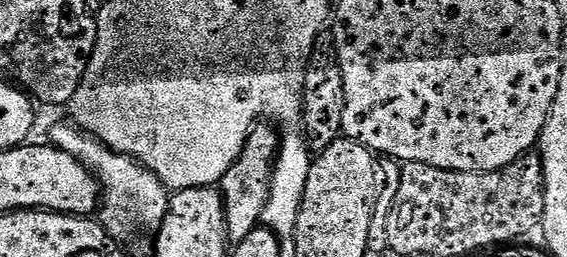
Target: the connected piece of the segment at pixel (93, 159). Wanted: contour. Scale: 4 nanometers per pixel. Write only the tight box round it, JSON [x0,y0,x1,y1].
[48,121,171,233]

